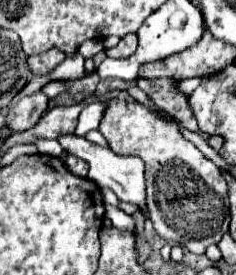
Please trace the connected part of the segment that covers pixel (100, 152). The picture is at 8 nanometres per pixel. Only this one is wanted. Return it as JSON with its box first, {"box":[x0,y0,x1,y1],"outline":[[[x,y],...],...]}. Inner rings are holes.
{"box":[58,135,148,215],"outline":[[[64,135],[58,141],[66,151],[84,159],[90,165],[88,179],[92,179],[98,187],[110,187],[118,195],[120,201],[134,203],[144,215],[148,213],[148,209],[146,209],[146,187],[144,187],[144,161],[140,161],[140,157],[116,155],[108,147],[94,145],[94,143],[86,141],[84,137],[78,137],[78,135]]]}

